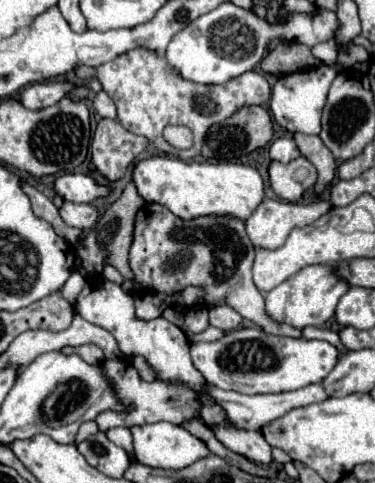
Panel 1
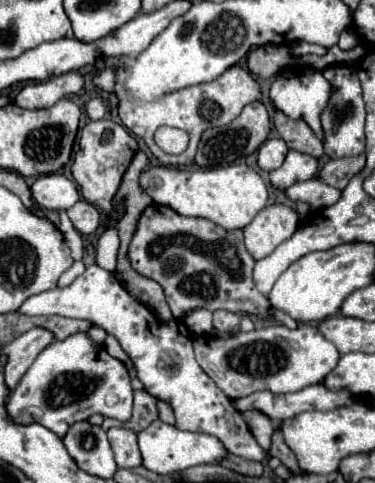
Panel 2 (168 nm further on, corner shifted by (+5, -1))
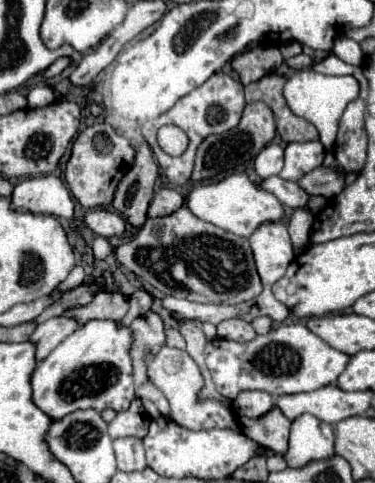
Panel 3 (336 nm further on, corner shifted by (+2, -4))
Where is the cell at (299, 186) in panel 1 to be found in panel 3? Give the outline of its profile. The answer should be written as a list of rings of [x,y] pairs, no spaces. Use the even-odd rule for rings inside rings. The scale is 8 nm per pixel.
[[[320,140],[310,142],[290,142],[284,152],[284,168],[280,178],[298,180],[324,162],[324,146]]]

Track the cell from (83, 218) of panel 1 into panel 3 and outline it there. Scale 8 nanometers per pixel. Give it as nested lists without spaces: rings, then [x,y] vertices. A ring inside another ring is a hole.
[[[96,208],[96,210],[88,210],[86,218],[84,218],[86,226],[104,238],[114,238],[114,236],[122,236],[126,230],[126,220],[112,208]]]

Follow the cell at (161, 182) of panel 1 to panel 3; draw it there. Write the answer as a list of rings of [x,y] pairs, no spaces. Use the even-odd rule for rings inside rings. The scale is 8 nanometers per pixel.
[[[243,171],[234,172],[232,176],[214,182],[214,184],[198,184],[188,194],[190,210],[194,216],[216,224],[218,228],[232,232],[236,236],[250,236],[258,226],[268,222],[280,222],[284,218],[284,208],[280,200],[264,190],[258,190],[256,184]]]

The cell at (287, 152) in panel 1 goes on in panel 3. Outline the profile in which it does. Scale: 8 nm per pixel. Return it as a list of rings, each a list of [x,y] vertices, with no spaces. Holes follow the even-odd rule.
[[[268,144],[254,160],[254,170],[260,178],[280,174],[284,166],[284,148],[278,144]]]

